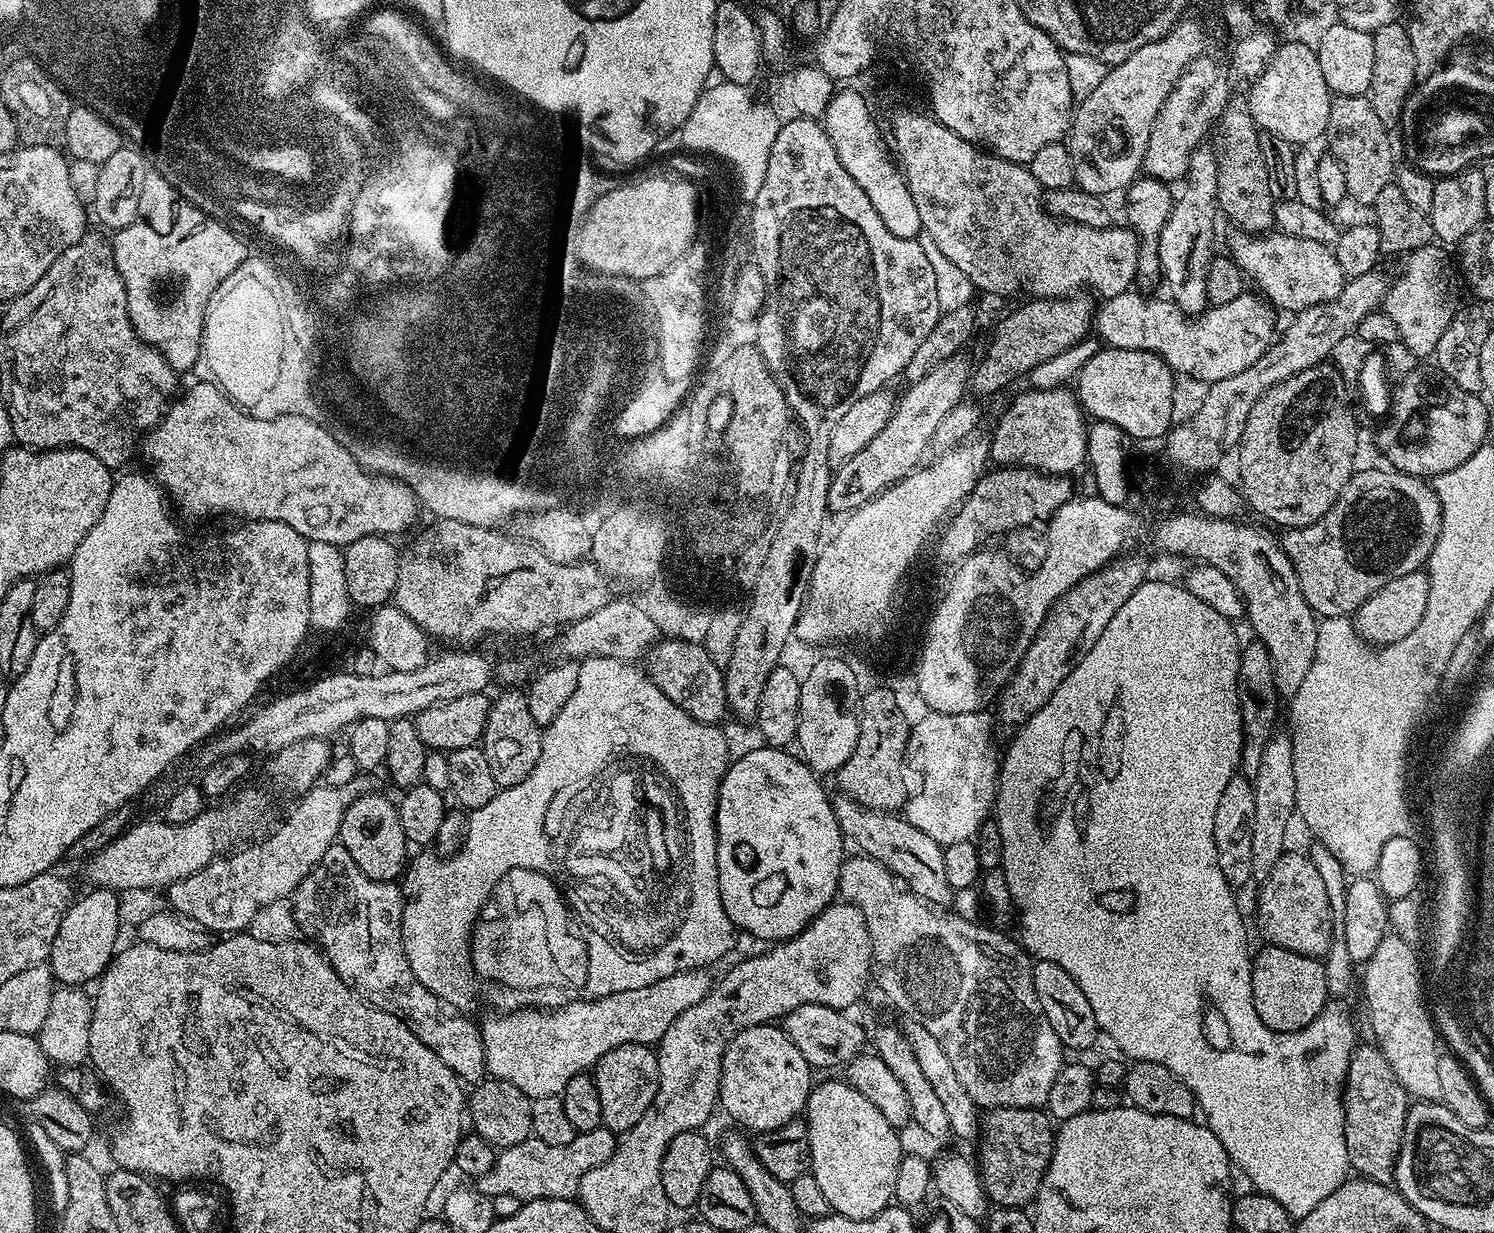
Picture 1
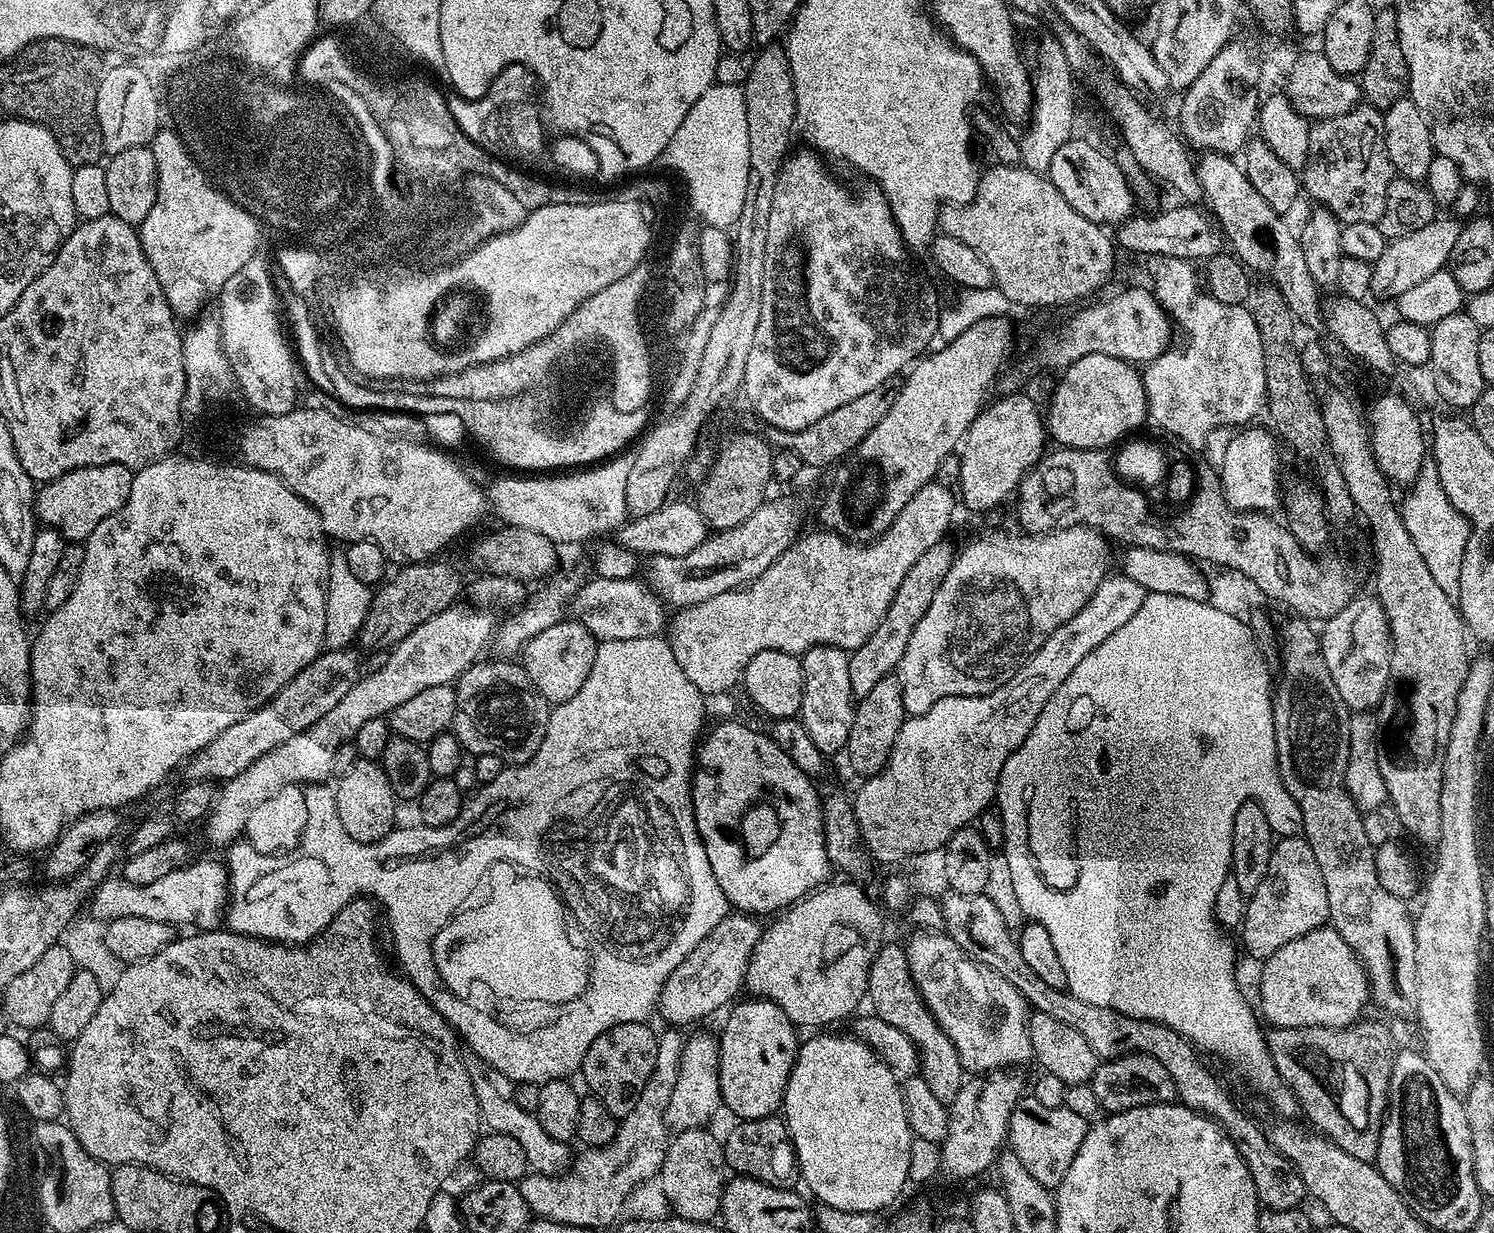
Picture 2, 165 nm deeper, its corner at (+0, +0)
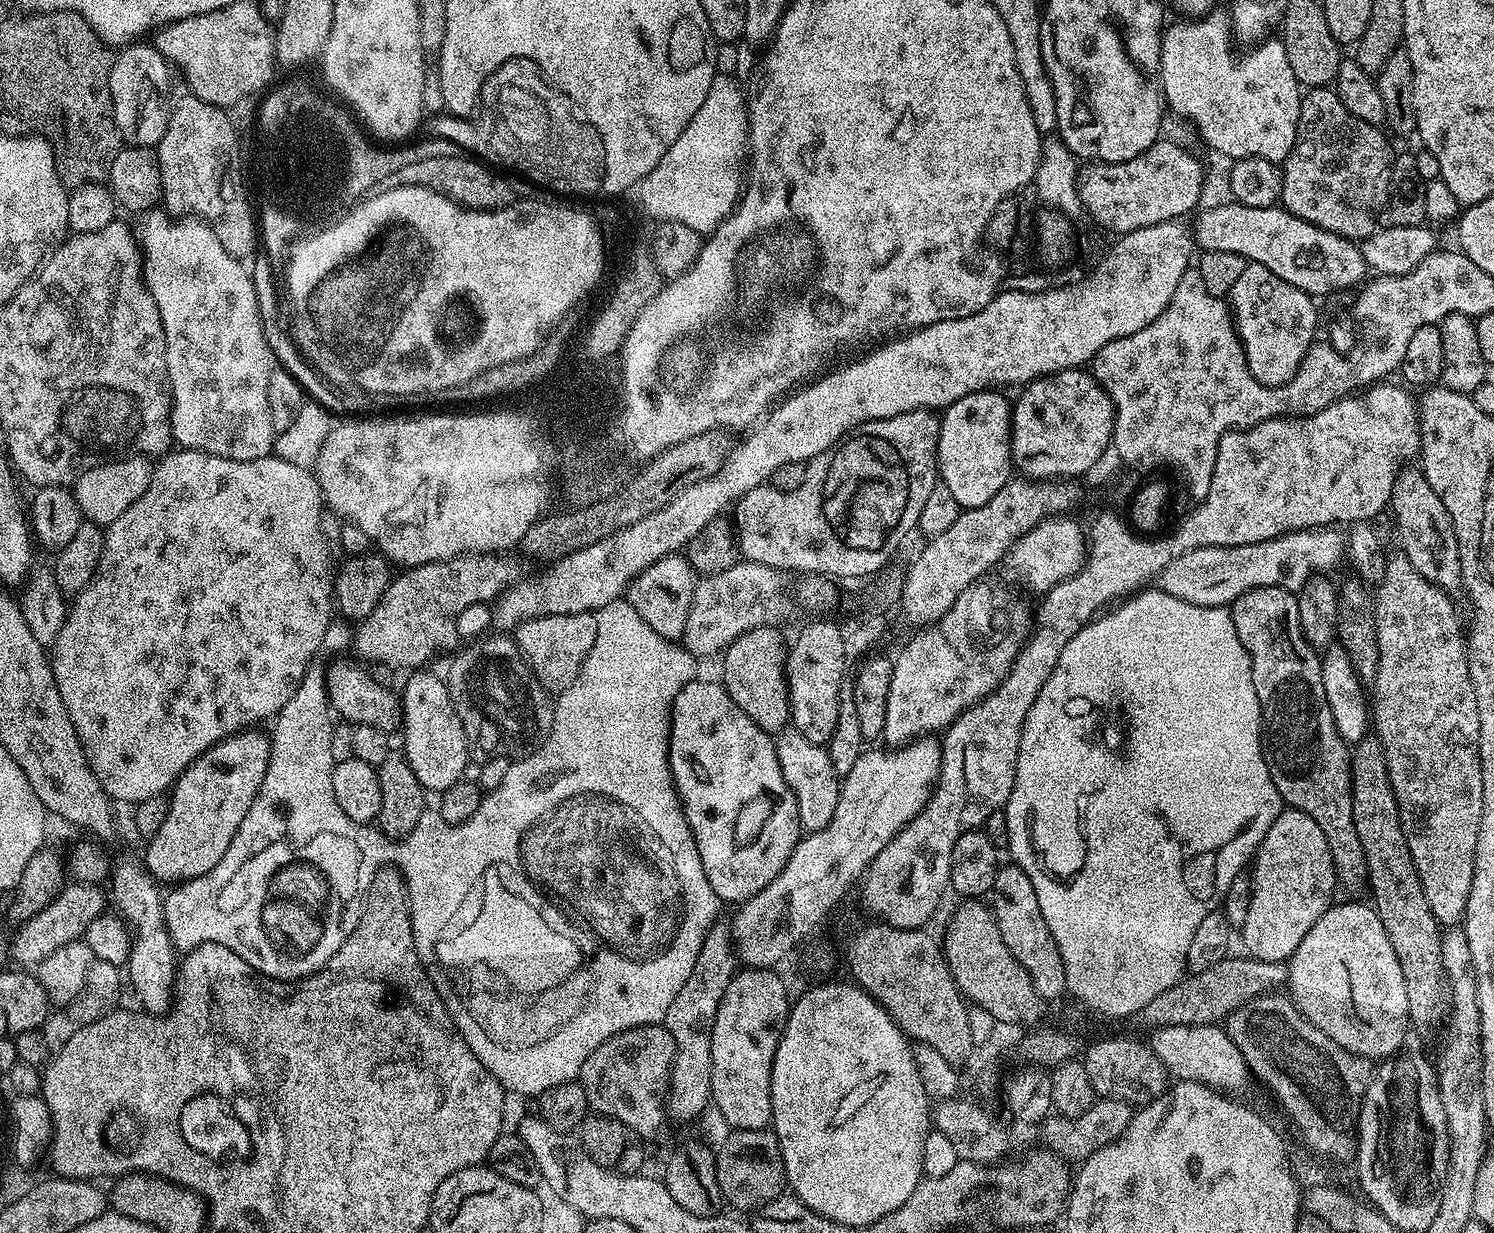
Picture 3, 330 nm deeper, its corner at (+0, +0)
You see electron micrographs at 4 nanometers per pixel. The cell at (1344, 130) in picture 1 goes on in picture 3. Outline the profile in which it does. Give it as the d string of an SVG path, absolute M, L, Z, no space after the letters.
M1331 87L1307 89L1300 97L1298 134L1292 153L1282 164L1283 207L1298 218L1317 224L1327 232L1345 236L1347 240L1361 242L1371 236L1378 228L1376 219L1387 209L1388 197L1392 194L1394 152L1388 149L1388 140L1380 131L1377 125L1354 118Z

